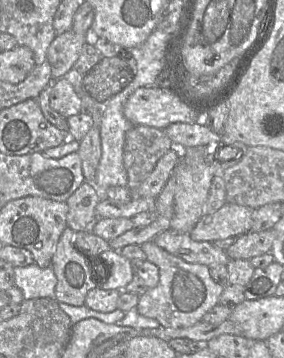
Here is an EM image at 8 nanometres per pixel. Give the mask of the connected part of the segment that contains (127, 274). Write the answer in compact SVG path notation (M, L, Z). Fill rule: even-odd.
M110 249L99 255L92 254L92 256L94 258L96 256L100 257L108 263L108 266L106 266L108 267L107 274L112 270L112 276L110 278L104 276L101 279L97 279L97 287L104 290L124 290L132 281L134 270L131 262L120 251Z

